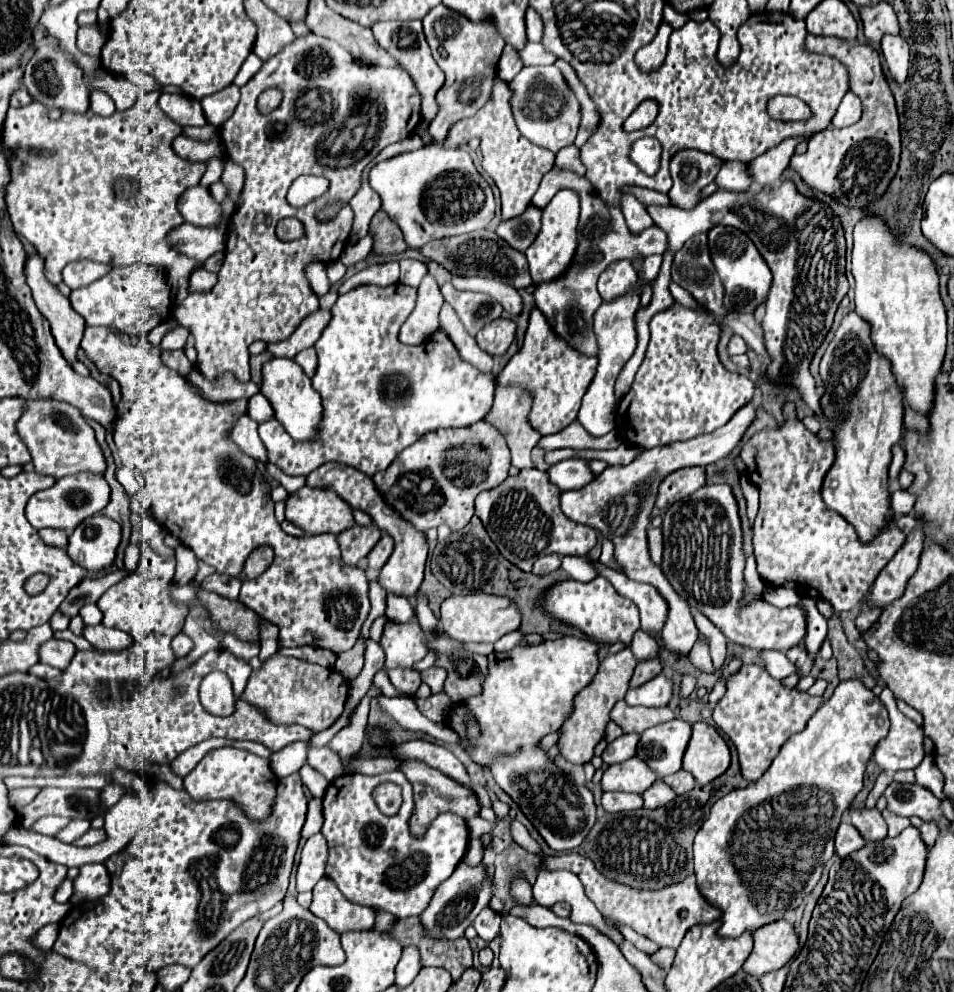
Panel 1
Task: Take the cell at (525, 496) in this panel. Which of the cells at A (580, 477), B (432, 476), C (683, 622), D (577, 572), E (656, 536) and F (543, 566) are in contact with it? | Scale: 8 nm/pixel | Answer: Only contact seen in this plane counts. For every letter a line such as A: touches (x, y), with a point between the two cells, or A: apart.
A: touches (551, 481)
B: touches (484, 490)
C: touches (573, 519)
D: touches (574, 555)
E: apart
F: touches (546, 555)

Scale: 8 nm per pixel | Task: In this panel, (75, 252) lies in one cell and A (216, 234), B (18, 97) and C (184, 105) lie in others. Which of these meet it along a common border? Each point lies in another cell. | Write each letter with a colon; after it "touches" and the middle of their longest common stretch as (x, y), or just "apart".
A: touches (174, 248)
B: touches (20, 106)
C: touches (168, 115)

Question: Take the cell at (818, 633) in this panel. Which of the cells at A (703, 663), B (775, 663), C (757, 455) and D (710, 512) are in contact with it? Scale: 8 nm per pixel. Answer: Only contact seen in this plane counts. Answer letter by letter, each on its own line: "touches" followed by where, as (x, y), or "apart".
A: apart
B: apart
C: touches (809, 597)
D: touches (805, 623)

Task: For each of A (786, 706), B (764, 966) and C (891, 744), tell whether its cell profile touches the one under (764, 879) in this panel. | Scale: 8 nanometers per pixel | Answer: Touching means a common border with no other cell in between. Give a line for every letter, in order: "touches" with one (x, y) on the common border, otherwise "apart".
A: touches (785, 743)
B: touches (768, 923)
C: touches (888, 728)

